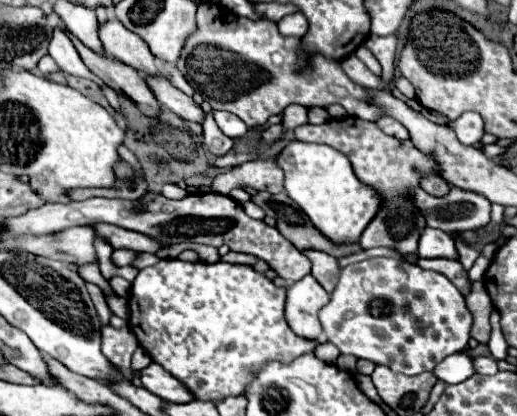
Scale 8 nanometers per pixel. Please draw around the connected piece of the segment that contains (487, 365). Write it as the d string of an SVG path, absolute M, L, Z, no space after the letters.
M477 356L477 358L473 360L473 366L475 366L475 370L477 370L479 374L495 374L495 372L499 372L497 360L491 358L491 356Z

